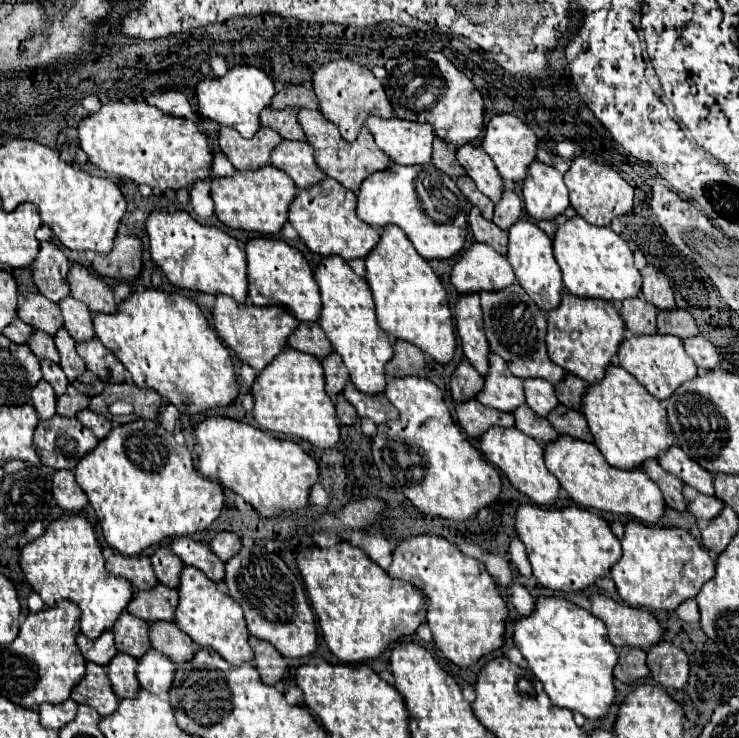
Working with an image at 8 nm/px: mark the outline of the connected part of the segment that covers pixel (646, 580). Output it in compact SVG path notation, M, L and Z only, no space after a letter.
M628 520L622 538L622 558L612 566L610 576L628 606L674 610L686 598L694 598L702 584L714 576L714 560L684 528L648 526Z

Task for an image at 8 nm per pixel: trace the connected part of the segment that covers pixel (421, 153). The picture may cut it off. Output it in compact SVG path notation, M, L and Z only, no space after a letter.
M370 116L366 120L366 128L372 132L378 148L396 164L428 164L432 154L432 140L434 140L434 128L430 124L418 124L408 122L400 118L378 118Z

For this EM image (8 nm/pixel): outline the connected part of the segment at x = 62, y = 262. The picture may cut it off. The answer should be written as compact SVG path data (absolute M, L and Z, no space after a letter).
M40 242L40 252L32 264L32 276L38 290L52 302L60 302L70 294L66 284L66 274L70 270L70 262L60 246L54 242Z

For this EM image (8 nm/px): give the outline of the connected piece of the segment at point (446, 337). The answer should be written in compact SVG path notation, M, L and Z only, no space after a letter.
M386 224L382 228L380 242L372 248L364 262L366 282L374 294L378 326L386 334L418 346L436 362L450 362L456 348L456 334L446 290L430 264L412 248L408 236L404 236L404 232L400 232L400 228L394 224Z

